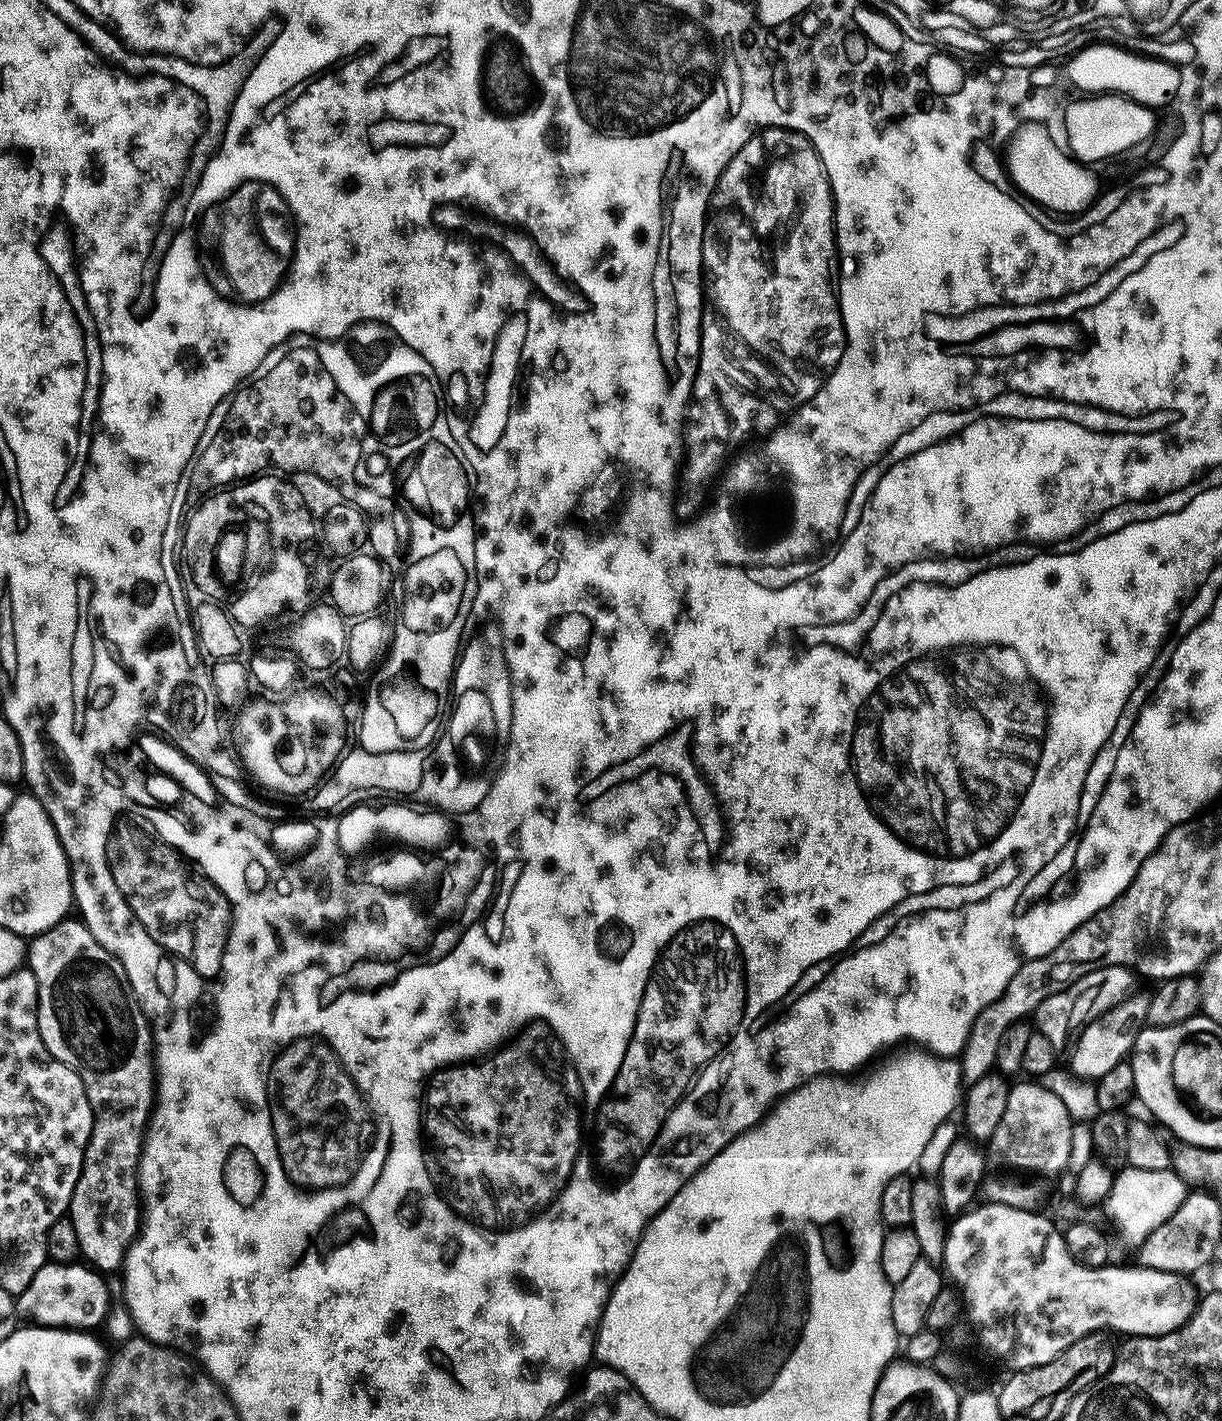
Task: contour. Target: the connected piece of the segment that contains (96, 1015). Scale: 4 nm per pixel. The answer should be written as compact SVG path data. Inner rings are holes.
M36 936L31 937L26 948L26 964L34 974L38 986L36 1021L38 1030L42 1034L42 1042L46 1050L50 1050L54 1058L58 1058L58 1062L70 1066L70 1070L74 1070L74 1074L82 1078L86 1098L90 1102L92 1133L84 1151L82 1174L78 1178L78 1186L74 1186L67 1215L74 1222L74 1230L78 1233L81 1257L93 1269L109 1274L108 1272L114 1271L115 1268L117 1271L123 1265L128 1245L136 1239L142 1224L138 1169L142 1137L154 1103L152 1029L148 1027L144 1012L141 1009L130 1010L120 992L118 978L126 976L122 962L118 962L118 958L110 955L97 940L39 940ZM88 1068L118 1068L118 1070L96 1076L96 1072Z

